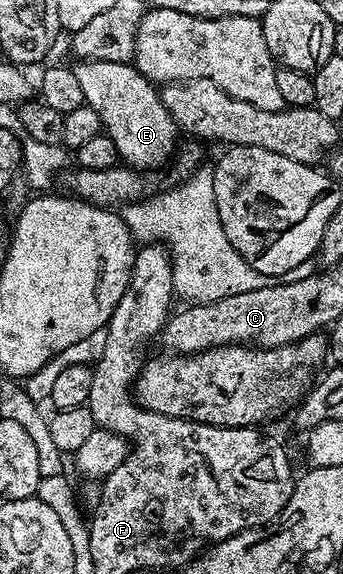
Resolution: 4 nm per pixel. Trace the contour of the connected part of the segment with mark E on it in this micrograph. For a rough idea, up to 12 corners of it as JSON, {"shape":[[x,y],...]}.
{"shape":[[79,60],[124,165],[155,170],[177,148],[175,120],[134,63]]}

